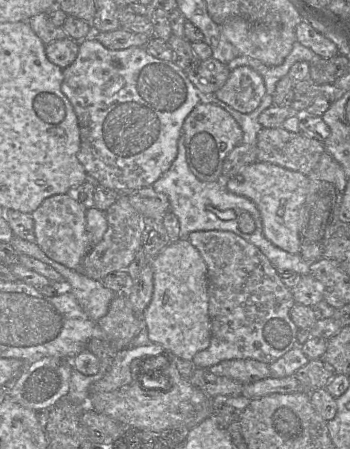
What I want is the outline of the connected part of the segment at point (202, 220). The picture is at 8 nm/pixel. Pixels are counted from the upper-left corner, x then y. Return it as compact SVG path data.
M181 135L178 139L178 152L171 167L156 181L153 183L153 188L156 192L165 194L170 202L170 211L176 215L180 225L180 238L188 239L188 235L194 231L229 231L233 232L247 242L256 246L260 251L269 259L271 264L280 271L291 271L299 274L300 276L310 273L311 264L306 262L300 254L291 254L286 252L275 245L273 245L263 233L263 223L260 212L256 204L240 195L231 193L226 188L226 180L219 180L216 182L203 182L200 181L189 169L186 157L186 149L184 144L184 138Z

